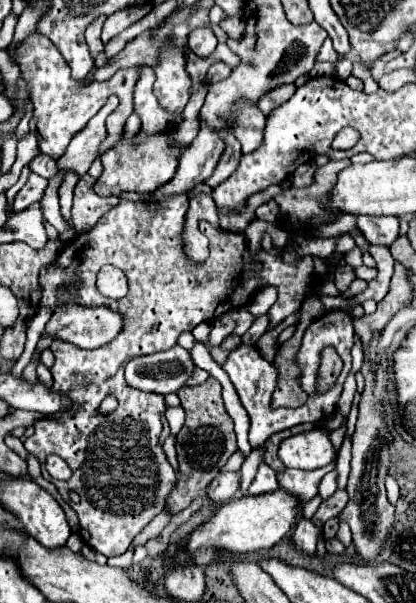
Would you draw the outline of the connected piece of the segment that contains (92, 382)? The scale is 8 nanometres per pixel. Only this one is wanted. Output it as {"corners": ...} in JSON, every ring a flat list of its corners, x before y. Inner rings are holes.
{"corners":[[186,194,156,204,120,200,92,230,76,234,52,264,42,266,38,278,42,292,40,306,52,312,60,306,58,292,78,286,78,290,70,294,74,302,104,304,124,316,122,330,106,346,96,350,82,350,68,342,54,342,50,346,56,358,52,366,52,388,68,394,72,408,54,414,52,420,36,422,34,436,24,442,26,450,40,460,46,480,52,480,44,468,48,454,58,454,70,466,72,478,66,482,54,480,54,486,66,500,70,492,80,496,80,504,68,502,78,514,80,536,104,556,120,556,128,550,134,536,164,510,166,496,176,482,176,472,162,452,164,396,130,388,124,380,126,362,134,356,172,348,184,330,194,330,200,322,210,322,230,308,246,306,248,300,266,286,278,288,278,300,268,310,268,330,272,330,296,314,306,296,306,288,320,282,310,256,296,264,286,264,282,250,276,246,258,252,262,268,254,270,256,254,250,252,246,236,242,232,226,232,210,222,200,222,200,230,210,238,210,258,202,264,188,262,180,238,186,212],[106,264,122,268,128,278,130,290,122,300,104,298,96,288,96,274],[106,396,114,396,118,408,110,416,100,416,98,404]]}

